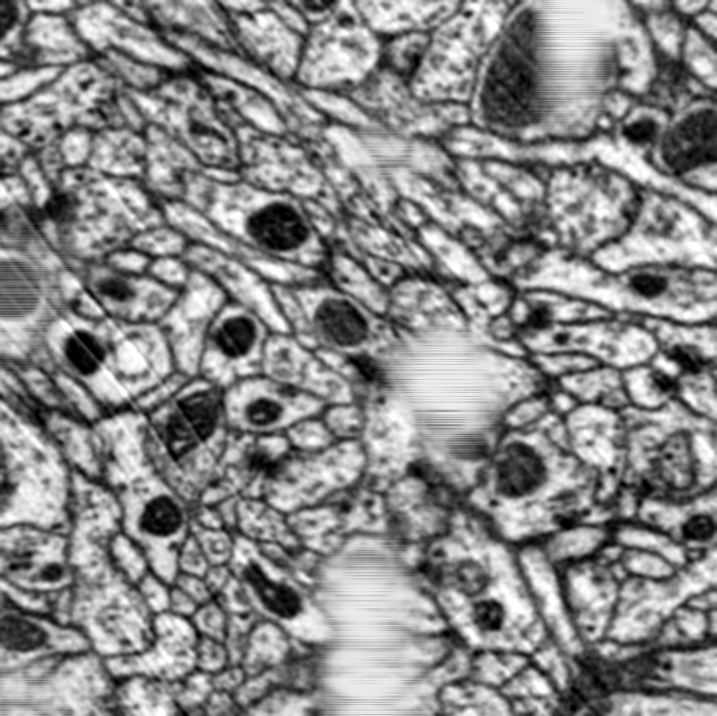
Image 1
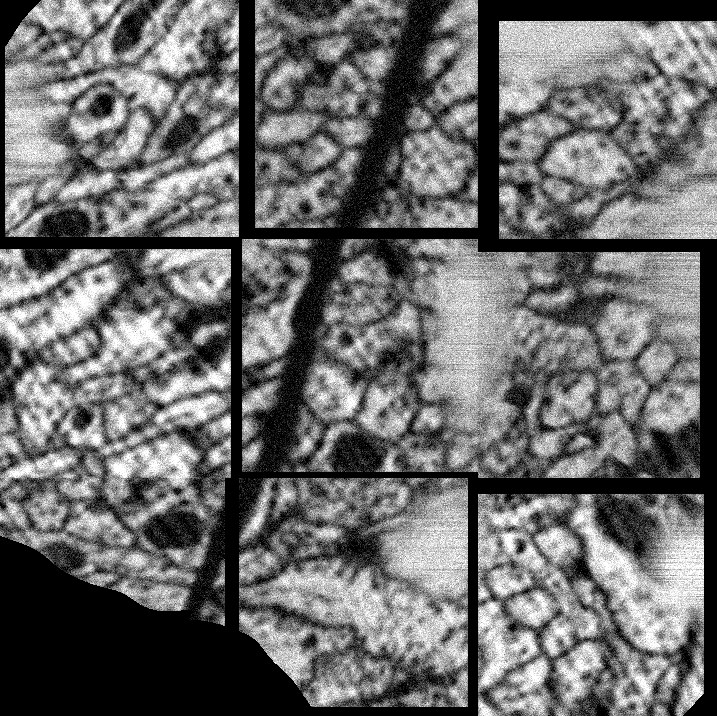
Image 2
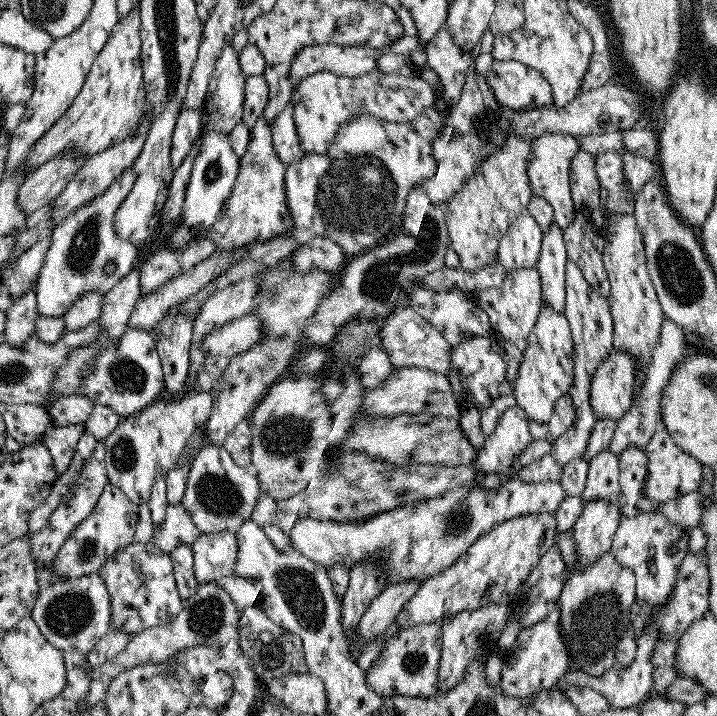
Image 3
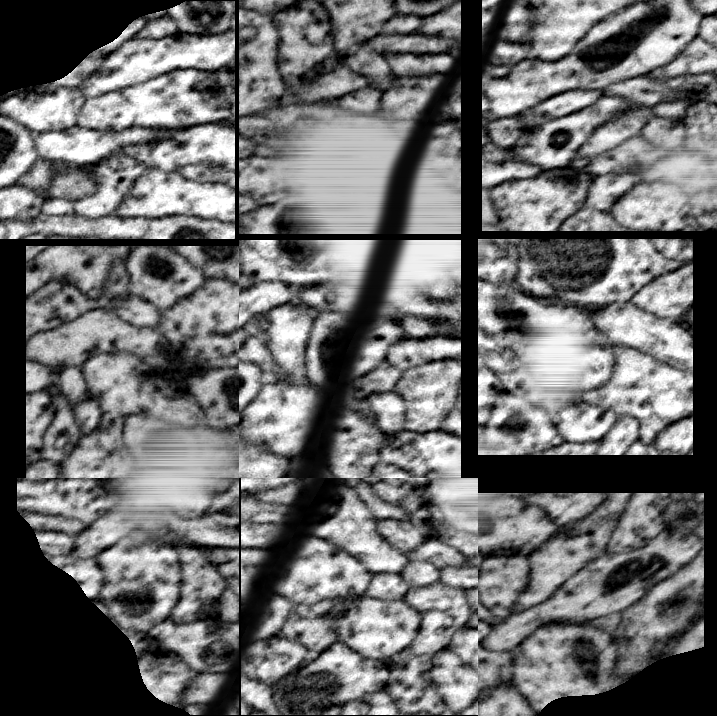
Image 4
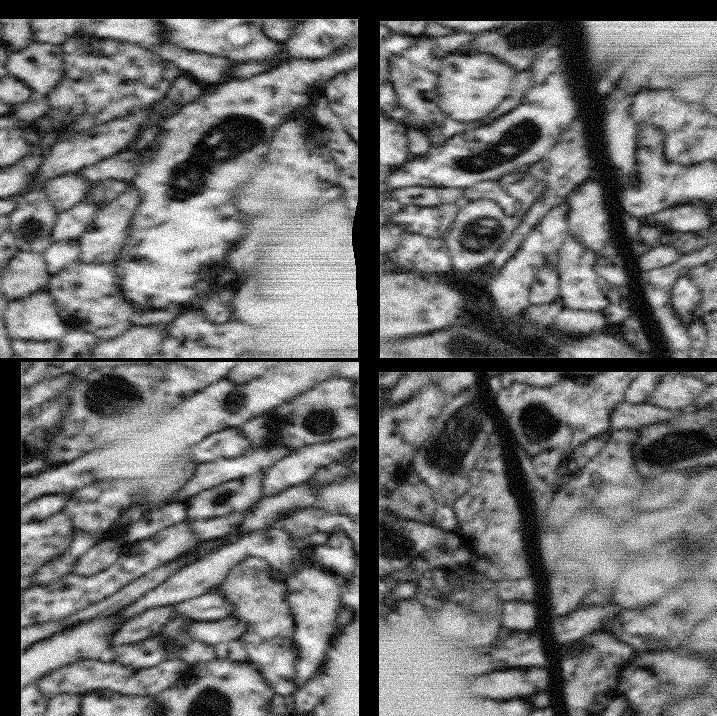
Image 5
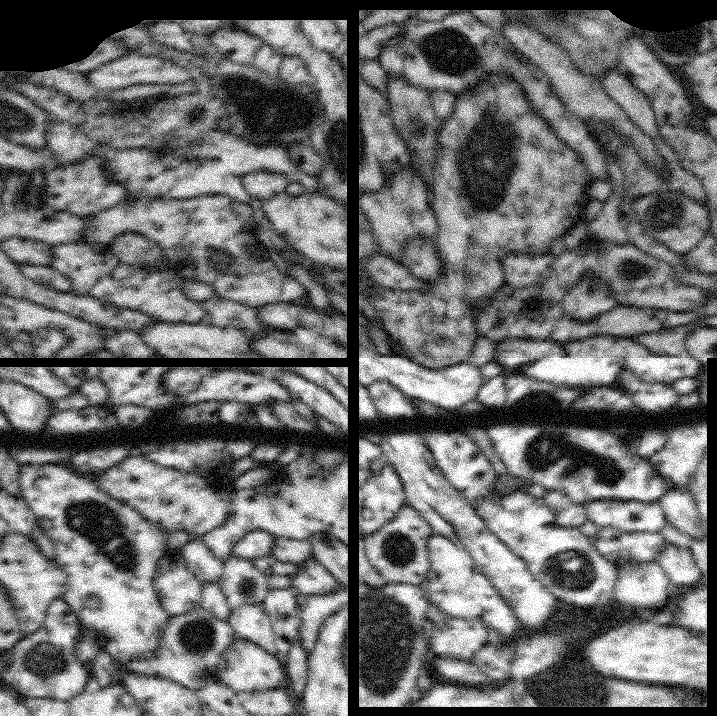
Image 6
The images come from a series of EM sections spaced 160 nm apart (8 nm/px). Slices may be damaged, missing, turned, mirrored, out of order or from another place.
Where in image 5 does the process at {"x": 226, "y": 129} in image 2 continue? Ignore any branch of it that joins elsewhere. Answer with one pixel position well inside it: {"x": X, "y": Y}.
{"x": 662, "y": 490}

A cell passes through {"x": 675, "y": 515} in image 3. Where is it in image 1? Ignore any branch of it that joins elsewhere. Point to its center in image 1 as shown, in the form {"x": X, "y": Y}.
{"x": 149, "y": 706}

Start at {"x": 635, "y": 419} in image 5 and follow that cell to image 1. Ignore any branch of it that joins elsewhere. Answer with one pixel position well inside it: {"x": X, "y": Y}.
{"x": 269, "y": 40}

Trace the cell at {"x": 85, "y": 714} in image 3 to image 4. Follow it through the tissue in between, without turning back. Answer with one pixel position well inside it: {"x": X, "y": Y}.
{"x": 30, "y": 376}

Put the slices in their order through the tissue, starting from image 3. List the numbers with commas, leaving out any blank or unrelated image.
3, 4, 1, 2, 5, 6

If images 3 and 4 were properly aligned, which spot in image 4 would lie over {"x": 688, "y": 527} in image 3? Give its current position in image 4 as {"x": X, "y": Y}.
{"x": 467, "y": 705}

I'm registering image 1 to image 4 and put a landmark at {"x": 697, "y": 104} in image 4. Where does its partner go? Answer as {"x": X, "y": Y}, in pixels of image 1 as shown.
{"x": 695, "y": 375}

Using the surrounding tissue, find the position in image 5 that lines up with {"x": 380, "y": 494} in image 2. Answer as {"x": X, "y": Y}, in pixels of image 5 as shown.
{"x": 79, "y": 121}

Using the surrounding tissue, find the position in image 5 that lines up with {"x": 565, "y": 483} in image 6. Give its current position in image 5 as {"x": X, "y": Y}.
{"x": 494, "y": 163}

